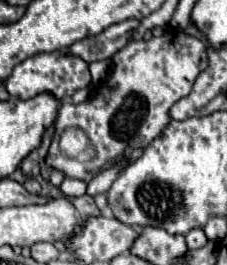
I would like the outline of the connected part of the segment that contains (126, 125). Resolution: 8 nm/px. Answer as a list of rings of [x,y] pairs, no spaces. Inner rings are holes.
[[[168,30],[150,40],[128,42],[112,56],[112,62],[114,70],[110,78],[98,86],[98,90],[88,98],[88,104],[62,104],[58,112],[54,124],[56,134],[46,164],[62,170],[68,178],[82,178],[84,182],[90,182],[98,172],[120,162],[126,152],[146,148],[164,130],[164,126],[168,126],[170,106],[190,94],[196,76],[208,66],[206,44],[180,30]],[[70,128],[84,130],[94,146],[96,156],[88,162],[68,160],[68,156],[60,152],[60,136]]]

